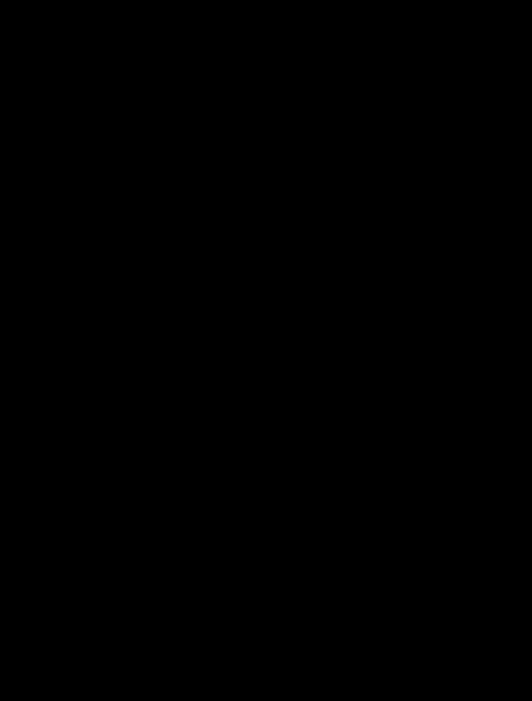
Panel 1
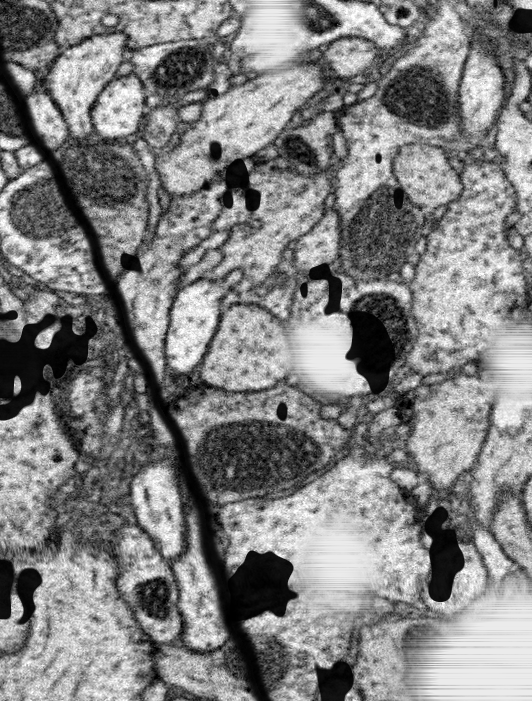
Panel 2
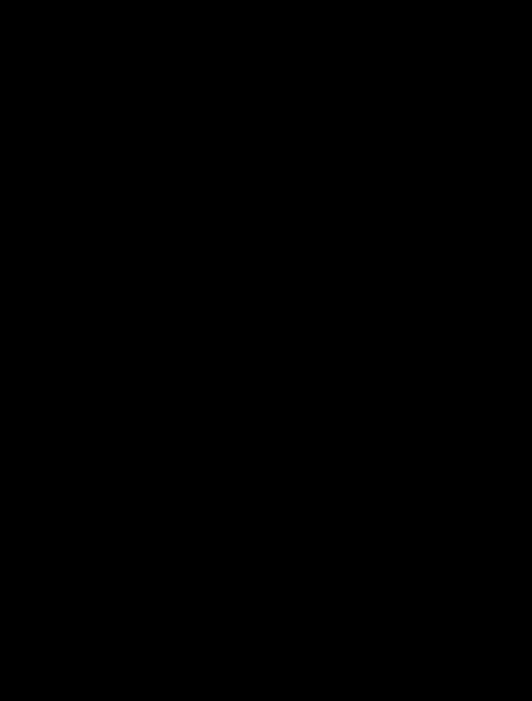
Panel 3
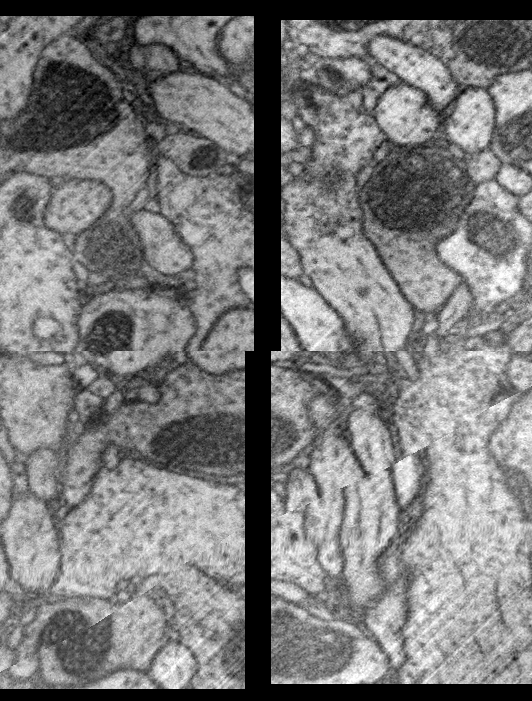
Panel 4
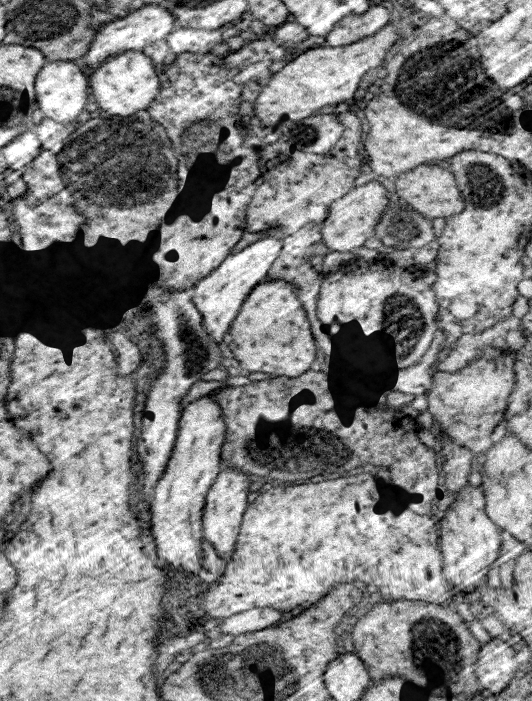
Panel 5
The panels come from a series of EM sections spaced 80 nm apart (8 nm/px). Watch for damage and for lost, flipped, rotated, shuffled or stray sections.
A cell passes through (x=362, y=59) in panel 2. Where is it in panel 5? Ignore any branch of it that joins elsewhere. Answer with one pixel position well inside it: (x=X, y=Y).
(x=353, y=27)

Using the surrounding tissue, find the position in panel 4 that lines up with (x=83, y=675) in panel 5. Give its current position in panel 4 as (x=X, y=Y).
(x=463, y=651)

